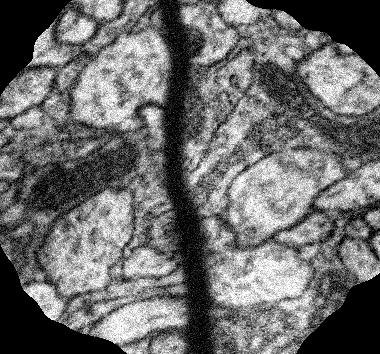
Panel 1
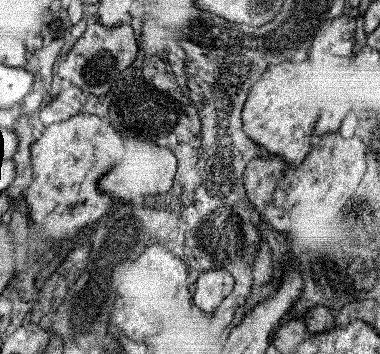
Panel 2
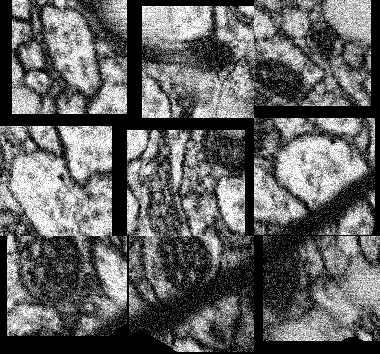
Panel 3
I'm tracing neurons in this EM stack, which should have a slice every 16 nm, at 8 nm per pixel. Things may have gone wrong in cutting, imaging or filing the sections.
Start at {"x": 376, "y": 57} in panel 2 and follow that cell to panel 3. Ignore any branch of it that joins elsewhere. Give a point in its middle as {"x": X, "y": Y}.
{"x": 30, "y": 55}

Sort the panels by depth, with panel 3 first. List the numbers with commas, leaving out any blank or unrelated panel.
3, 1, 2

